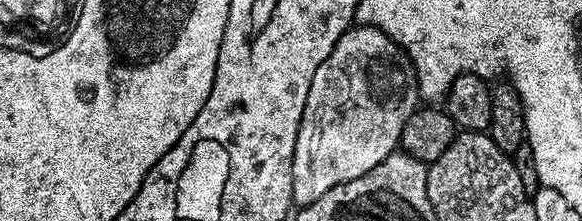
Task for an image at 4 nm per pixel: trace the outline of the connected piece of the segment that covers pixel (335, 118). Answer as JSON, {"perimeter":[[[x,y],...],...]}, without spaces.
{"perimeter":[[[369,24],[346,29],[338,38],[334,50],[330,50],[326,62],[318,66],[310,82],[310,94],[306,94],[306,106],[302,110],[292,159],[293,205],[314,202],[322,198],[326,190],[334,190],[334,186],[350,182],[366,174],[366,170],[374,170],[382,158],[397,151],[402,126],[406,126],[406,118],[410,118],[417,107],[416,71],[404,49],[382,30]]]}

